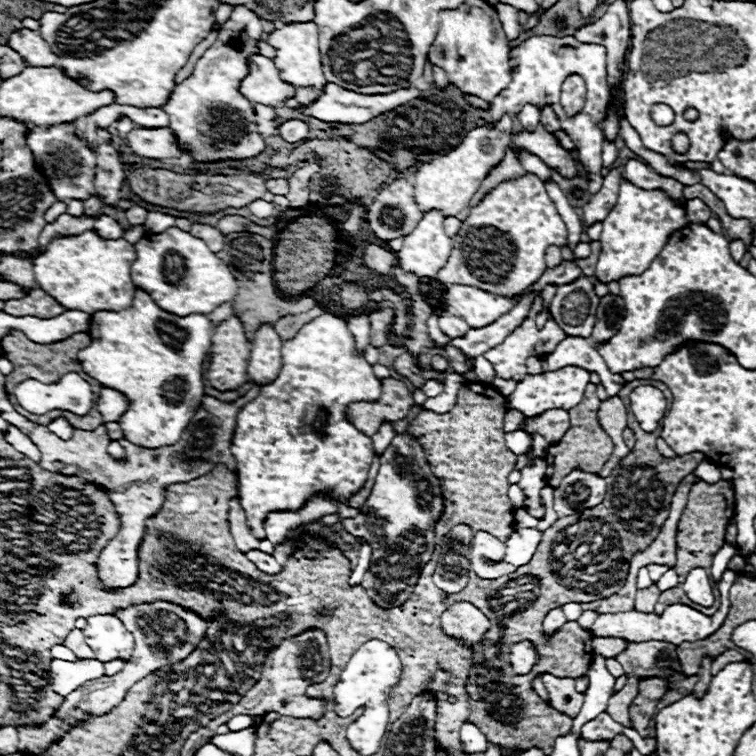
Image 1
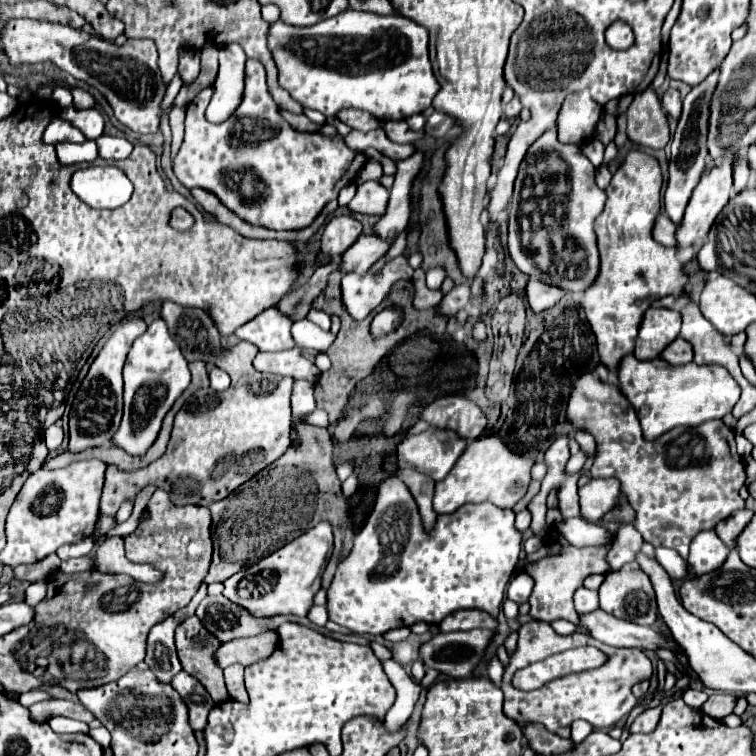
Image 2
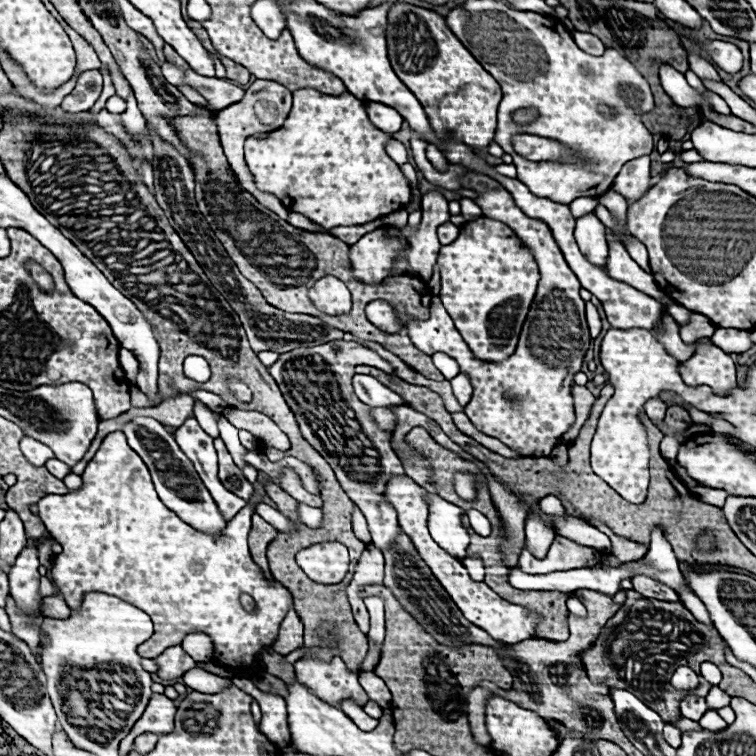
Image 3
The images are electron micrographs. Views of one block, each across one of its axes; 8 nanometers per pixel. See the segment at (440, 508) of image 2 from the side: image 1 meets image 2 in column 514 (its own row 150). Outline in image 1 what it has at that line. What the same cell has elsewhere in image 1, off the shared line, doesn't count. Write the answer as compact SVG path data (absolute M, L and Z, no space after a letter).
M508 116L502 118L494 130L486 130L484 126L470 130L452 152L424 164L412 178L414 198L420 212L438 210L442 216L448 218L456 216L462 208L466 208L474 192L480 188L480 182L488 176L488 170L504 158L504 150L510 144L510 134L512 118Z

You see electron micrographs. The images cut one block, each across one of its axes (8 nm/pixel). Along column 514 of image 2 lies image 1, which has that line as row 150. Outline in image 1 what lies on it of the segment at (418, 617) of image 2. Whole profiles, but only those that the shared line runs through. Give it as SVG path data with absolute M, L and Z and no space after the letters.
M542 124L534 130L534 134L528 134L528 132L512 134L512 146L524 148L530 154L536 154L538 158L542 158L544 164L548 164L552 168L558 168L560 174L566 176L566 178L574 178L578 174L576 164L570 158L570 152L564 150L558 144L558 140L542 128Z

